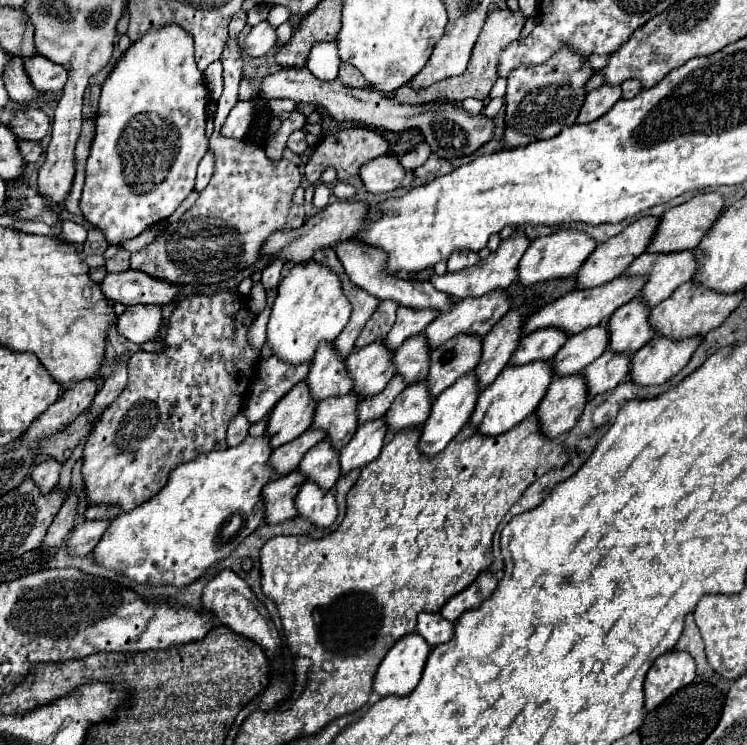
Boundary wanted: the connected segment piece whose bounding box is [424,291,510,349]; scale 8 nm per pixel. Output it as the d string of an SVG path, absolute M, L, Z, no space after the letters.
M494 291L494 295L482 295L482 299L462 299L458 301L458 307L454 307L454 311L450 311L450 315L438 315L424 331L424 337L428 341L430 349L440 347L442 343L446 343L446 339L452 339L456 335L478 335L484 337L510 309L510 301L506 297L506 293Z

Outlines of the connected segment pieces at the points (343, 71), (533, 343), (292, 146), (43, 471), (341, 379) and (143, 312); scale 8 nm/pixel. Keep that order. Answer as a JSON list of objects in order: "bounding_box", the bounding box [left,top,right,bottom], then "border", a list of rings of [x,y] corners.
[{"bounding_box":[338,63,376,91],"border":[[[342,63],[340,65],[340,73],[338,79],[354,89],[366,89],[366,91],[376,91],[376,87],[372,87],[370,83],[366,83],[366,79],[362,79],[362,75],[356,71],[356,67],[350,67],[350,63]]]},{"bounding_box":[508,331,566,367],"border":[[[534,331],[534,335],[526,335],[526,339],[518,343],[508,365],[518,367],[534,361],[550,361],[562,343],[566,343],[566,335],[558,335],[558,331]]]},{"bounding_box":[288,129,308,153],"border":[[[302,129],[294,131],[294,133],[288,137],[288,149],[290,149],[292,153],[302,153],[306,147],[308,147],[308,143],[306,143],[306,133],[304,133]]]},{"bounding_box":[30,459,62,495],"border":[[[48,459],[48,461],[42,461],[42,463],[34,465],[30,479],[36,483],[38,491],[42,495],[46,495],[46,493],[50,493],[58,485],[60,469],[62,469],[62,465],[56,459]]]},{"bounding_box":[304,343,350,401],"border":[[[322,343],[322,347],[318,347],[304,379],[312,399],[316,401],[350,393],[350,379],[346,379],[346,369],[342,367],[344,359],[334,359],[334,351],[330,351],[330,347],[332,343]]]},{"bounding_box":[118,305,162,343],"border":[[[130,305],[118,317],[118,333],[122,333],[132,343],[154,341],[162,327],[162,307],[160,305]]]}]

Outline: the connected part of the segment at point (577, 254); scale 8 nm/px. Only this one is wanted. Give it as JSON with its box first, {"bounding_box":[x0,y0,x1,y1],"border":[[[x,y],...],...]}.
{"bounding_box":[518,229,596,287],"border":[[[564,229],[548,237],[538,237],[530,241],[526,253],[518,263],[518,283],[524,287],[534,287],[538,283],[572,277],[580,269],[580,263],[584,263],[586,257],[594,251],[594,247],[596,247],[596,241],[592,237],[574,229]]]}

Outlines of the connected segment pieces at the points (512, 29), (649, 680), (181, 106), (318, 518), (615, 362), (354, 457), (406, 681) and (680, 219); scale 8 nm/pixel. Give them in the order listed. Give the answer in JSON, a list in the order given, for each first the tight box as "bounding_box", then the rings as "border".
[{"bounding_box":[380,9,524,105],"border":[[[508,9],[504,11],[492,11],[488,17],[486,17],[486,23],[480,31],[480,37],[472,49],[472,57],[470,57],[470,63],[468,63],[468,69],[460,75],[460,77],[450,77],[446,81],[440,81],[440,83],[434,83],[430,87],[424,87],[424,89],[414,89],[412,87],[412,81],[402,85],[398,91],[394,91],[392,95],[386,95],[380,91],[382,97],[388,97],[392,101],[398,101],[398,103],[410,103],[410,105],[424,105],[424,103],[436,103],[440,99],[448,99],[448,101],[456,101],[456,103],[462,103],[464,99],[468,97],[476,97],[476,99],[484,99],[488,97],[494,81],[498,79],[498,59],[500,59],[500,53],[512,43],[518,39],[520,35],[520,29],[524,27],[524,15],[520,11],[516,13],[510,13]]]},{"bounding_box":[644,651,696,711],"border":[[[670,651],[658,657],[652,663],[644,681],[646,711],[654,711],[672,693],[690,685],[694,677],[696,677],[696,665],[690,653]]]},{"bounding_box":[80,25,210,247],"border":[[[166,25],[162,29],[148,31],[142,39],[132,43],[132,47],[116,63],[116,67],[112,69],[112,73],[108,75],[108,79],[102,85],[100,107],[98,107],[98,115],[96,115],[96,129],[94,129],[94,137],[92,137],[92,143],[90,143],[90,155],[88,155],[88,161],[86,161],[86,183],[84,183],[84,191],[82,191],[82,199],[80,199],[82,215],[94,227],[98,227],[104,233],[108,245],[122,247],[124,241],[130,241],[130,239],[138,237],[142,231],[150,229],[152,225],[168,219],[176,211],[176,207],[194,191],[198,163],[200,163],[200,159],[206,155],[206,151],[210,147],[210,139],[206,135],[206,103],[208,101],[210,101],[210,93],[202,83],[202,71],[194,63],[194,41],[180,27]]]},{"bounding_box":[294,483,338,529],"border":[[[304,483],[300,493],[294,499],[294,507],[298,511],[298,517],[306,519],[316,529],[326,529],[334,523],[338,509],[336,499],[332,491],[322,491],[320,487],[314,487],[314,483]]]},{"bounding_box":[580,351,630,397],"border":[[[606,351],[584,367],[580,375],[584,377],[588,393],[594,397],[622,383],[626,379],[626,363],[630,363],[630,355],[610,355],[610,351]]]},{"bounding_box":[340,419,386,475],"border":[[[382,419],[360,425],[350,443],[340,451],[340,475],[348,475],[352,469],[362,469],[366,463],[374,461],[384,447],[384,437],[386,425]]]},{"bounding_box":[374,633,428,697],"border":[[[416,633],[396,641],[376,671],[374,693],[380,697],[408,695],[420,681],[428,653],[428,643]]]},{"bounding_box":[646,193,724,253],"border":[[[700,193],[690,201],[664,211],[654,231],[654,237],[646,247],[646,253],[678,253],[678,251],[694,249],[704,237],[704,233],[712,227],[712,221],[716,219],[716,215],[720,215],[722,207],[724,207],[724,199],[718,193]]]}]

